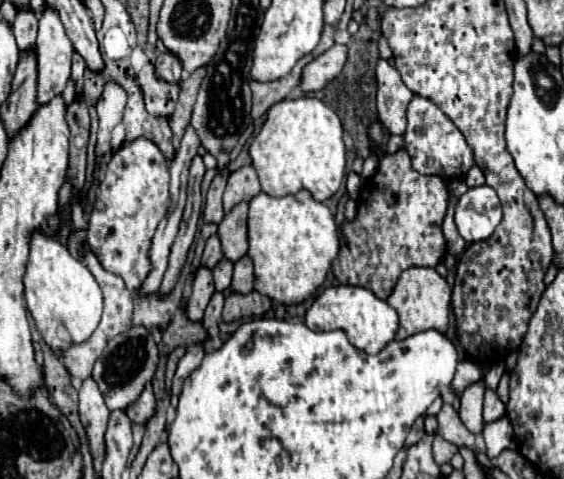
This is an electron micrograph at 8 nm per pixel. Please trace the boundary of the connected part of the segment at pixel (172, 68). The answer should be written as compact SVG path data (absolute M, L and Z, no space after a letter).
M165 51L163 55L157 57L155 69L157 69L157 75L163 77L165 81L169 81L169 83L179 83L183 65L181 65L181 59L179 59L177 55L173 55L171 51Z

